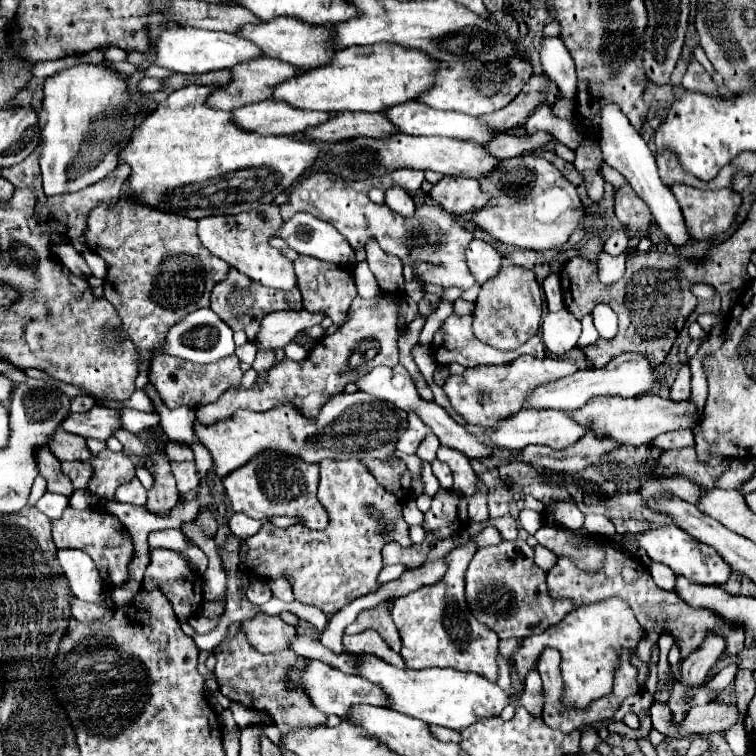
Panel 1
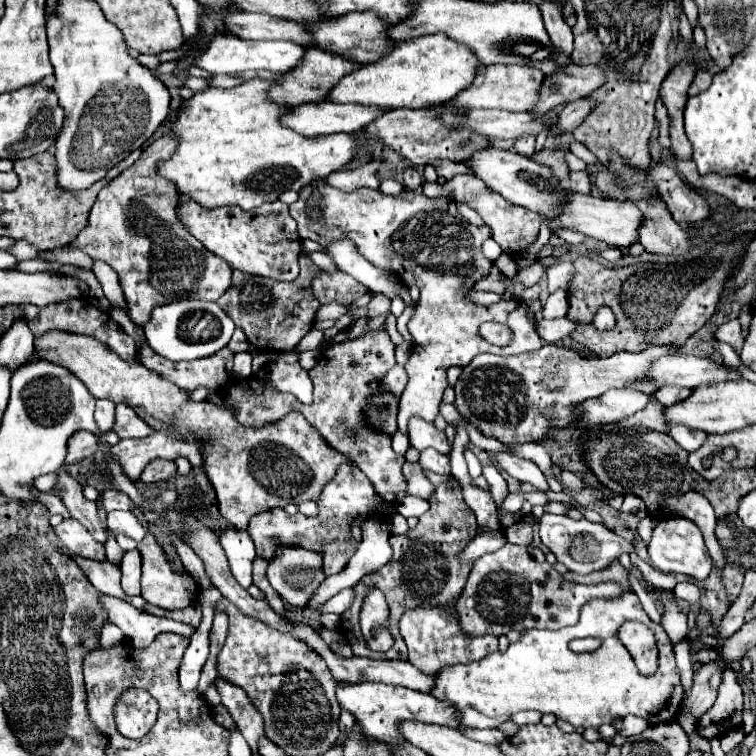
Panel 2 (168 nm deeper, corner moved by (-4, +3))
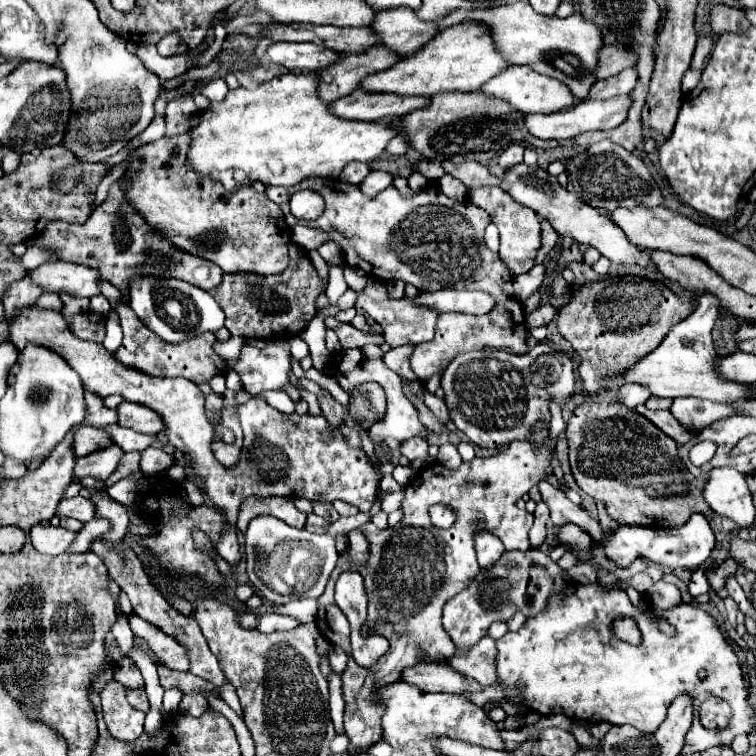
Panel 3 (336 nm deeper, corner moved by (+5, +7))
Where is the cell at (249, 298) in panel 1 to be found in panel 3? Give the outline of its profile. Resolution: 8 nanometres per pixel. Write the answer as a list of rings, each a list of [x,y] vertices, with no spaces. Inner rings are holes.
[[[290,243],[290,265],[278,275],[258,273],[224,273],[218,287],[210,289],[210,295],[222,305],[226,313],[226,329],[238,337],[262,337],[262,339],[292,339],[298,337],[306,325],[314,319],[316,297],[326,291],[326,285],[318,277],[308,253]]]

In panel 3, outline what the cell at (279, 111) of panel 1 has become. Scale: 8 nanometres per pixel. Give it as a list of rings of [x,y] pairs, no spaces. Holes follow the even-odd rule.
[[[356,89],[352,95],[332,103],[332,111],[342,119],[358,121],[382,121],[404,117],[414,109],[426,105],[430,97],[398,97],[394,93],[370,93]]]

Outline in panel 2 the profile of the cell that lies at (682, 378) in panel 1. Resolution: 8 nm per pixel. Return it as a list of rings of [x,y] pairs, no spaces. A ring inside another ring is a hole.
[[[661,387],[653,397],[661,405],[673,405],[677,401],[687,399],[689,393],[691,393],[691,389],[683,389],[683,387]]]

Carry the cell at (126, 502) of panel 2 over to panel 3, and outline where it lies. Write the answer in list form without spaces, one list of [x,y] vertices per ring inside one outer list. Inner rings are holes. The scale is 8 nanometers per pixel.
[[[76,495],[76,497],[70,497],[70,499],[62,499],[58,503],[56,515],[58,517],[72,517],[72,519],[78,519],[82,523],[88,523],[94,517],[94,505],[92,505],[90,499]]]

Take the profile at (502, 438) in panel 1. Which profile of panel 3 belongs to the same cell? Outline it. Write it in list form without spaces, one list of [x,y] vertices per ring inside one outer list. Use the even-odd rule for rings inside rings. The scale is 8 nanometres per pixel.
[[[626,383],[622,389],[620,389],[620,399],[626,407],[634,409],[636,405],[644,403],[648,397],[650,397],[650,389],[646,389],[646,385],[638,385],[638,383]]]

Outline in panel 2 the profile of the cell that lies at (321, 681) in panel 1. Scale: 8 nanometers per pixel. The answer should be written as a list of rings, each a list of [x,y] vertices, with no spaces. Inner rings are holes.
[[[337,683],[335,689],[339,707],[349,711],[355,717],[355,723],[361,727],[361,731],[367,737],[385,741],[385,743],[401,743],[403,737],[397,731],[397,723],[401,719],[415,719],[415,721],[425,721],[425,723],[437,723],[437,725],[449,725],[449,727],[459,727],[455,711],[451,703],[439,701],[433,695],[403,689],[399,685],[383,685],[383,683]]]

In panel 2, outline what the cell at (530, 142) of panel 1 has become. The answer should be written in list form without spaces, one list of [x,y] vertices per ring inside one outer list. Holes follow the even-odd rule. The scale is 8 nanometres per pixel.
[[[577,99],[575,103],[567,103],[557,119],[559,133],[571,133],[575,127],[583,123],[583,119],[591,113],[593,103],[587,99]]]

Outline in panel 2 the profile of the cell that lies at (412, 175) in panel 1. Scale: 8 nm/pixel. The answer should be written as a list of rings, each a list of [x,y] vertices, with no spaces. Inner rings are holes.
[[[433,161],[433,167],[445,179],[451,179],[457,173],[471,173],[463,163],[453,163],[453,161]]]

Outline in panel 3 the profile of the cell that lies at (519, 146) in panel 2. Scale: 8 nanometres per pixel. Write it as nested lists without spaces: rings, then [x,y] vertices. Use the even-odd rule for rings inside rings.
[[[512,143],[508,149],[504,149],[498,157],[498,165],[502,169],[510,169],[510,165],[518,165],[522,163],[522,153],[524,153],[524,147],[518,145],[518,143]]]

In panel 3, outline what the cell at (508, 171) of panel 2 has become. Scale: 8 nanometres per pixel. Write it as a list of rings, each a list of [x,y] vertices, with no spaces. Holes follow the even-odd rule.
[[[520,163],[520,165],[514,165],[510,171],[506,171],[502,175],[502,183],[504,183],[506,193],[514,201],[518,201],[518,203],[534,209],[538,215],[546,217],[562,237],[572,237],[578,243],[596,247],[612,263],[640,265],[640,267],[656,269],[656,265],[650,261],[650,253],[646,249],[638,249],[636,245],[632,245],[628,241],[626,233],[622,233],[622,229],[618,225],[614,225],[614,221],[610,221],[610,217],[606,217],[606,213],[586,205],[574,193],[570,193],[564,187],[560,187],[556,177],[548,175],[544,169],[528,167],[528,165]]]

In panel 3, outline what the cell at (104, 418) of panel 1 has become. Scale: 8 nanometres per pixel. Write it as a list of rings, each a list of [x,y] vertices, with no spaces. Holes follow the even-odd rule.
[[[124,401],[118,407],[118,417],[120,417],[118,423],[122,427],[130,427],[144,435],[158,435],[164,429],[162,417],[158,417],[158,413],[154,413],[152,409],[146,409],[146,405]]]

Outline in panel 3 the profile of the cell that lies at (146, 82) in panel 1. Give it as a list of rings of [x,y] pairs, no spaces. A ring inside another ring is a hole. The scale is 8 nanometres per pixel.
[[[214,78],[203,83],[200,91],[210,101],[221,102],[224,100],[229,88],[223,78]]]

